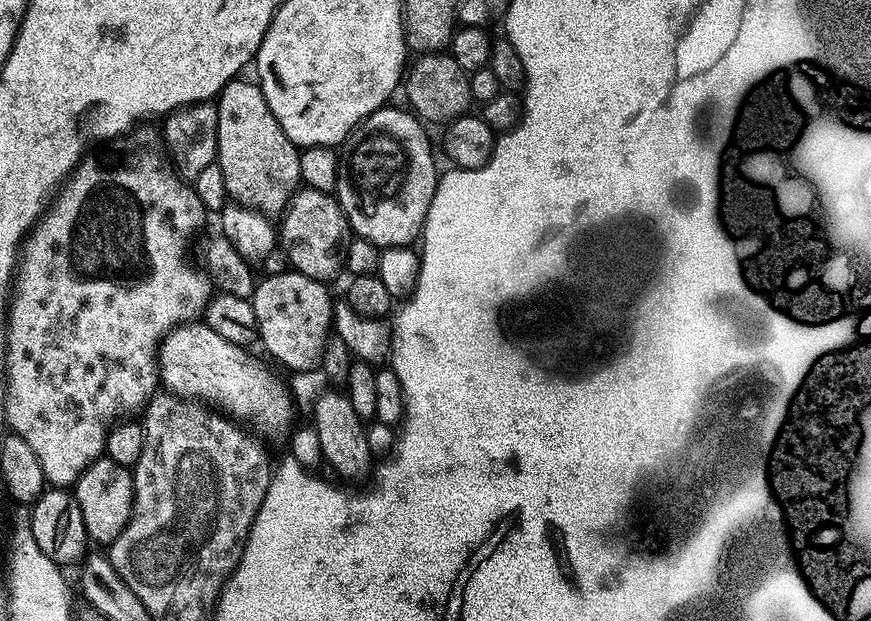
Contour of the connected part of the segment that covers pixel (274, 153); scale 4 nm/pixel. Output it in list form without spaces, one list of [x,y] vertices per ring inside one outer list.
[[[244,78],[229,82],[218,93],[218,150],[216,155],[225,176],[225,190],[229,197],[237,200],[237,205],[251,208],[265,214],[283,213],[292,203],[292,197],[301,187],[301,149],[286,138],[282,126],[277,124],[266,98],[260,92],[259,83],[247,84]]]

